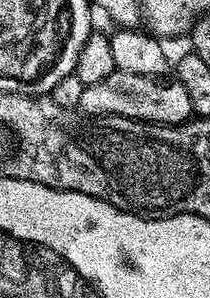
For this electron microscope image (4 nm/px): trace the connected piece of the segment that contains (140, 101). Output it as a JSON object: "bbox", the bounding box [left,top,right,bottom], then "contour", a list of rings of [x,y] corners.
{"bbox":[77,71,194,125],"contour":[[[115,71],[108,79],[92,83],[80,95],[77,112],[90,119],[100,117],[130,117],[133,121],[149,121],[159,125],[181,125],[191,120],[194,108],[188,91],[176,79],[163,79],[161,76],[146,76]]]}

